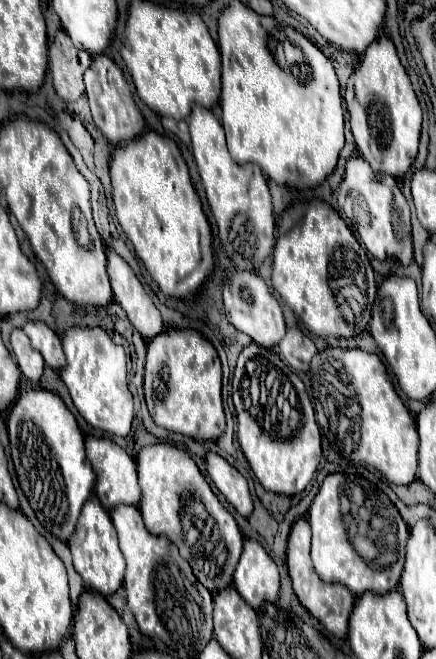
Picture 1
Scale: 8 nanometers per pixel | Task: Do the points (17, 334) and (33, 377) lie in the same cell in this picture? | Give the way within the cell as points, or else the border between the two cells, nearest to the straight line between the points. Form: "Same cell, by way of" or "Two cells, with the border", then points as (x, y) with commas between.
Same cell, by way of (24, 356)

